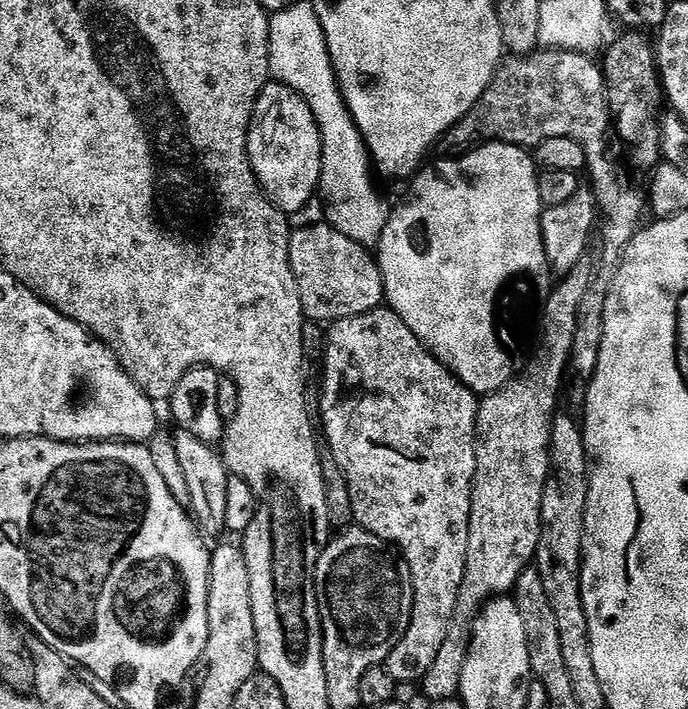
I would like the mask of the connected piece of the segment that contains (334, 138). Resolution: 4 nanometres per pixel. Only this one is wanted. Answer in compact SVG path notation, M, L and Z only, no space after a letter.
M298 2L286 10L271 13L268 21L268 70L275 83L284 84L298 93L314 114L314 122L322 138L322 170L318 196L319 199L324 199L324 212L328 215L325 216L327 223L342 234L346 234L346 238L350 238L361 248L375 249L382 238L382 230L386 230L390 208L389 205L384 205L383 198L376 196L372 190L372 182L368 174L368 168L370 172L368 147L364 145L364 139L346 106L344 96L340 93L332 59L326 46L322 22L318 22L318 14L311 2Z

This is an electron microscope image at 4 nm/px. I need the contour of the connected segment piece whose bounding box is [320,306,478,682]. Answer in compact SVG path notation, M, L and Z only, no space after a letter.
M381 306L372 312L351 316L345 320L337 320L327 329L326 347L322 357L324 364L324 393L320 396L320 416L324 419L322 436L328 439L327 451L332 453L338 466L344 471L348 480L348 489L352 499L352 515L355 523L365 528L370 534L385 540L389 546L395 546L406 563L410 566L414 602L412 617L403 638L390 650L386 667L398 682L423 681L426 670L434 666L434 658L438 650L442 650L442 642L450 635L448 627L452 624L452 615L460 604L460 590L464 587L464 571L466 570L466 550L470 546L470 506L472 505L472 479L476 476L476 410L478 397L466 385L453 376L444 365L436 361L436 357L425 348L406 322L398 318L398 314L387 306Z

